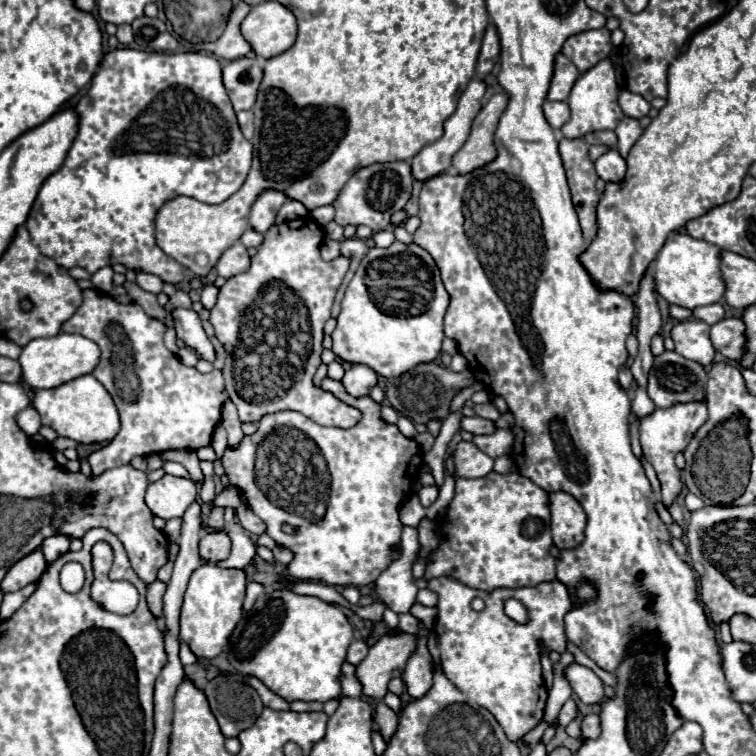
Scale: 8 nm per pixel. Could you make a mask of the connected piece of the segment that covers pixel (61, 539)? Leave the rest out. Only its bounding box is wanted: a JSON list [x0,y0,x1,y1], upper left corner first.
[42,533,70,563]

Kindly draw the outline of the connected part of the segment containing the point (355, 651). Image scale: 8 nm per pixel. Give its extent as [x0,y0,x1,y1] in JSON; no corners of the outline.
[346,641,368,665]

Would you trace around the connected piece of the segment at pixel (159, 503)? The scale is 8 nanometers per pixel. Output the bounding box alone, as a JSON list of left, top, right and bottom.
[146,475,198,521]

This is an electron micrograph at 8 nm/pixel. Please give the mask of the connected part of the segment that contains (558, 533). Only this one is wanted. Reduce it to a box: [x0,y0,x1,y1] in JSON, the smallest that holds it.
[550,493,586,549]

